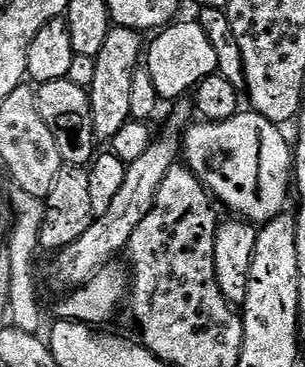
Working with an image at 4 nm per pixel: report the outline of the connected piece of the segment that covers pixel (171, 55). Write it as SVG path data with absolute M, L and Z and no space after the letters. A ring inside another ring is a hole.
M176 20L166 29L154 34L155 42L145 49L145 68L149 79L153 79L153 87L157 87L157 95L164 102L178 102L192 92L207 76L217 73L217 51L213 51L213 43L209 43L209 35L199 25L198 20Z

